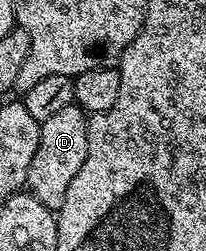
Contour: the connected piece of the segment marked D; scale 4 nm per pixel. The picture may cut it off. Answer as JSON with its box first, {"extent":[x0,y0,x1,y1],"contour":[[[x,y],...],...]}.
{"extent":[26,103,88,213],"contour":[[[70,103],[40,123],[40,141],[32,156],[32,165],[28,165],[26,178],[30,194],[57,213],[64,205],[64,193],[68,193],[72,177],[76,177],[80,165],[84,165],[84,157],[88,157],[88,115],[81,107]]]}

